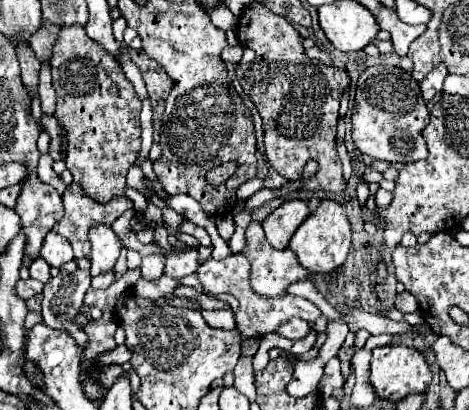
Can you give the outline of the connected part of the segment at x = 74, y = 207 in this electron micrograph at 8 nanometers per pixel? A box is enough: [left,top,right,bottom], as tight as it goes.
[53,183,133,257]

